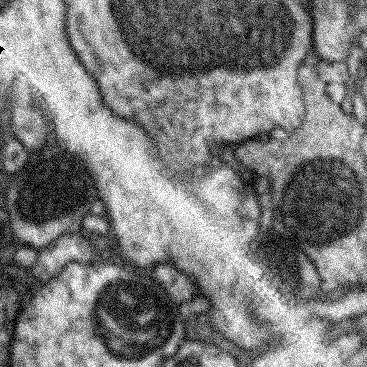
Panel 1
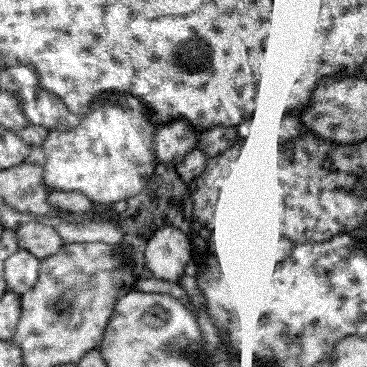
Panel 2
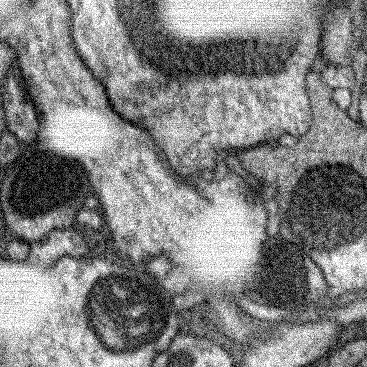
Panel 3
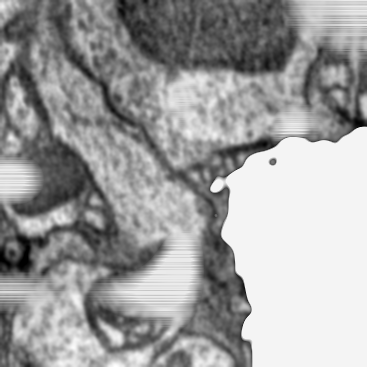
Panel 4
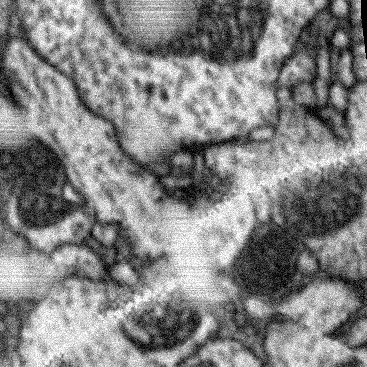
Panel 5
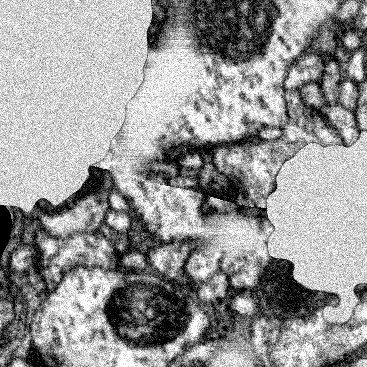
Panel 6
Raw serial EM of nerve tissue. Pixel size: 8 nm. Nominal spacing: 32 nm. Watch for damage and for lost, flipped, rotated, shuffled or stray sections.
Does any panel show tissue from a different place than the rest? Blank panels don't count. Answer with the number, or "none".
2

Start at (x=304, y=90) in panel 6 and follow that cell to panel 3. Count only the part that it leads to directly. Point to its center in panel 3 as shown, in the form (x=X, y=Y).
(x=342, y=98)

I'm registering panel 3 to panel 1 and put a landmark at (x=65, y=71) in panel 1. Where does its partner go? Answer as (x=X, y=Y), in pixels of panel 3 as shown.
(x=74, y=75)

